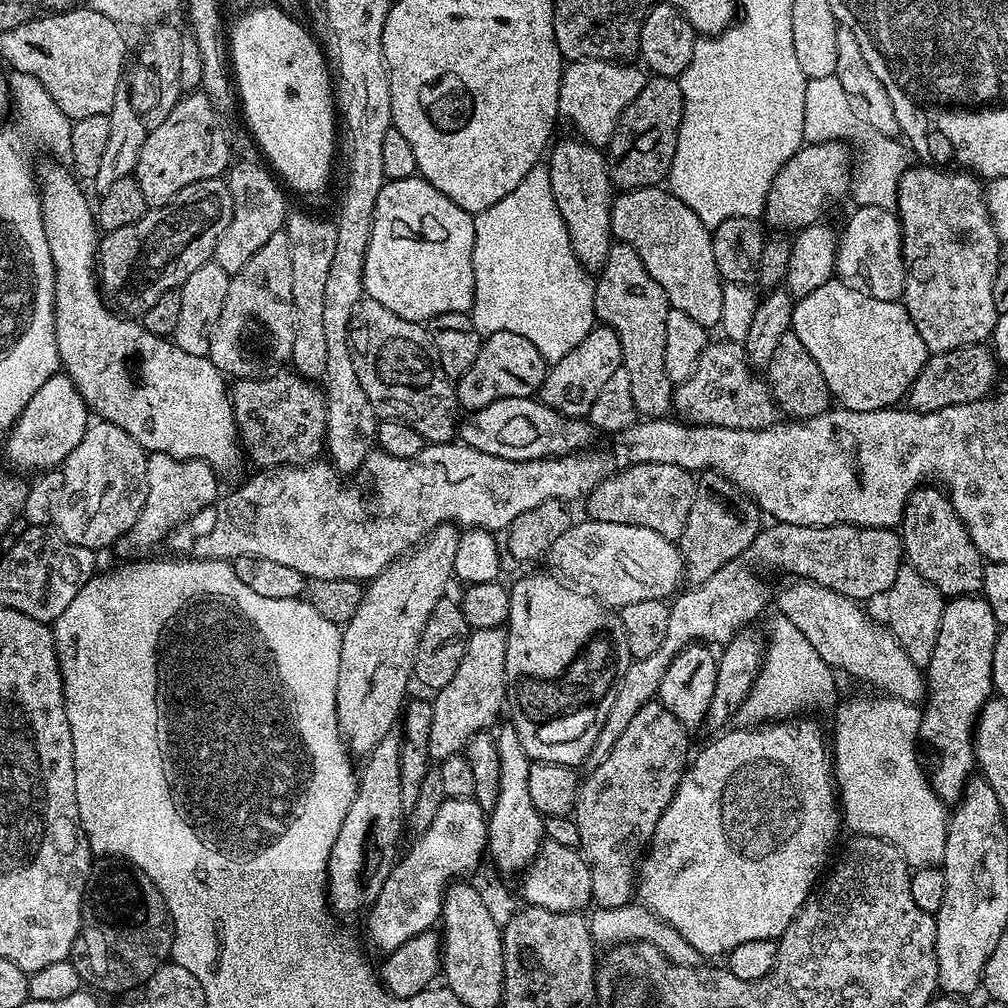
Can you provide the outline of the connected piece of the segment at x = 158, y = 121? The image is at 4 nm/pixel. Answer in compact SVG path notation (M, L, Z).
M160 22L151 29L153 32L145 38L126 76L128 97L134 106L134 114L138 114L138 118L142 118L142 126L150 130L162 126L162 122L170 118L170 110L174 110L182 95L182 32L168 23L172 22Z

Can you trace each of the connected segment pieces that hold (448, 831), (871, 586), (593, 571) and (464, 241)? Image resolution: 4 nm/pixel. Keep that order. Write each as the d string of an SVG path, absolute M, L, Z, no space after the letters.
M475 798L446 799L434 822L414 840L412 849L397 859L390 870L390 878L386 878L382 890L378 890L378 898L366 912L368 940L380 954L398 950L398 946L402 946L402 942L410 942L414 934L437 927L449 884L467 877L464 875L474 871L480 859L485 859L488 846L486 809Z
M775 522L761 527L760 532L754 538L754 542L749 548L744 551L743 559L748 560L748 564L752 568L781 568L784 572L789 572L789 577L799 578L801 580L808 580L814 582L816 585L824 586L826 589L834 590L835 593L840 593L844 597L850 597L851 600L857 602L865 602L868 598L874 598L878 595L880 597L885 595L890 586L893 585L894 580L897 577L898 570L903 567L904 555L903 555L903 539L897 535L895 531L886 528L862 528L856 524L832 524L830 527L810 527L810 526L794 526L793 524L778 524Z
M581 520L581 524L573 522L546 554L546 560L569 585L596 597L613 610L631 606L633 602L667 601L681 591L686 573L675 541L645 527Z
M419 175L405 180L389 180L374 206L370 240L364 259L364 294L374 302L388 305L394 314L407 320L430 322L438 314L468 312L474 298L474 226L473 213L462 210Z

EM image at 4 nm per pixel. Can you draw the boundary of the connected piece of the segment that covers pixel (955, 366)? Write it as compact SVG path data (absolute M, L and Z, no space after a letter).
M971 344L929 355L926 366L922 366L918 378L914 378L908 387L907 407L913 412L933 412L946 406L962 406L966 402L985 399L997 387L996 367L995 351L984 344Z

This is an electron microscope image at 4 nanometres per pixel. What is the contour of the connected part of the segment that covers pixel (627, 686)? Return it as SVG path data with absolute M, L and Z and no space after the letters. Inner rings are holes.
M743 559L731 560L729 564L722 566L722 570L710 574L706 582L685 587L671 601L666 639L663 640L662 646L658 646L658 650L654 650L654 654L650 654L650 658L638 658L626 666L626 674L622 674L618 682L618 694L614 694L610 714L606 714L606 722L598 734L598 742L594 742L588 755L586 764L589 769L597 768L599 764L606 762L610 750L614 750L614 742L618 742L626 726L634 719L634 714L638 714L642 706L653 703L659 697L662 677L665 676L670 662L674 662L676 655L689 648L691 644L701 643L709 646L727 644L737 633L743 631L745 626L751 625L748 623L767 606L767 586L759 584L744 563Z

